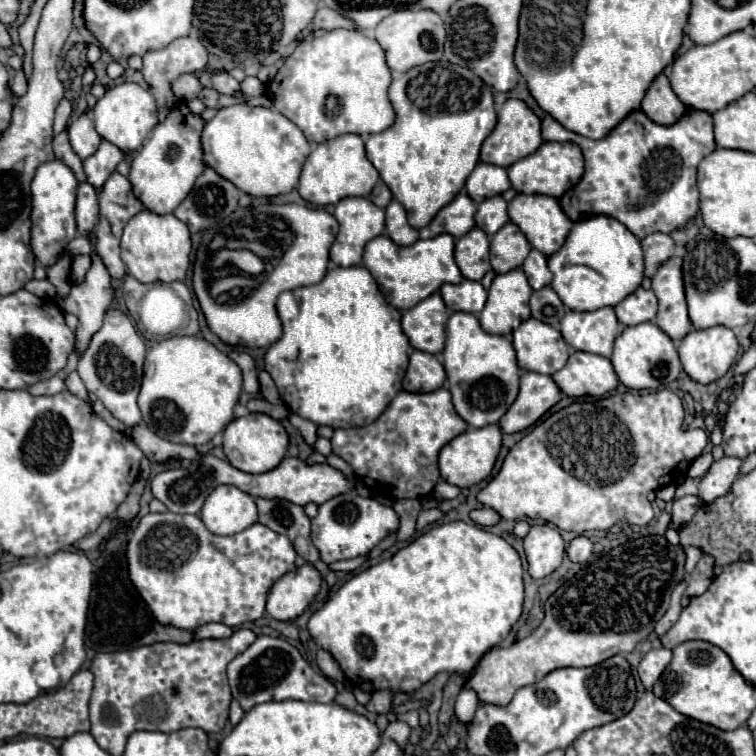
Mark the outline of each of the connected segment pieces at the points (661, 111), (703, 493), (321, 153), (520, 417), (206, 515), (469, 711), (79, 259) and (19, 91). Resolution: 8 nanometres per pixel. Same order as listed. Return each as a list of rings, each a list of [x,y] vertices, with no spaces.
[[[660,74],[648,88],[644,100],[642,100],[644,114],[662,126],[670,126],[686,112],[686,106],[678,100],[678,96],[672,92],[670,82],[664,74]]]
[[[728,456],[714,462],[700,480],[698,498],[708,504],[708,502],[724,496],[730,490],[732,482],[736,480],[740,466],[742,466],[740,458],[728,458]]]
[[[344,134],[324,144],[316,144],[310,156],[306,158],[300,174],[298,192],[300,196],[314,206],[336,204],[348,196],[368,196],[376,182],[380,180],[376,168],[370,164],[364,152],[364,140],[356,134]]]
[[[524,372],[520,378],[520,394],[512,408],[500,418],[498,426],[504,434],[520,432],[532,426],[544,412],[548,412],[562,398],[560,388],[554,384],[552,376],[542,376],[536,372]]]
[[[218,486],[204,502],[200,518],[204,520],[206,528],[212,534],[218,536],[230,536],[230,534],[238,534],[244,528],[252,526],[258,522],[258,510],[256,510],[256,502],[252,496],[248,496],[246,492],[240,492],[236,486]]]
[[[462,690],[458,694],[458,700],[456,700],[456,718],[458,718],[458,722],[468,726],[474,718],[474,712],[476,712],[478,706],[480,706],[478,696],[472,690]]]
[[[76,256],[72,260],[72,282],[78,284],[88,268],[90,268],[90,256]]]
[[[22,70],[16,72],[16,76],[14,76],[12,84],[10,84],[10,90],[12,90],[12,94],[14,94],[16,98],[24,96],[24,92],[26,92],[26,78],[24,78],[24,72],[22,72]]]

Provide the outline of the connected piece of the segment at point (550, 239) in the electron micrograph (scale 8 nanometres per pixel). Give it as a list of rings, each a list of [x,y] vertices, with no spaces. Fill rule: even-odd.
[[[518,194],[508,204],[508,216],[544,256],[554,254],[572,228],[572,220],[564,216],[558,200],[552,196]]]

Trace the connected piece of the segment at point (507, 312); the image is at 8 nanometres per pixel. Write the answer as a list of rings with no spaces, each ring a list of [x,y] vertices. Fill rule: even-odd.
[[[520,268],[498,274],[488,290],[486,306],[478,314],[480,326],[488,334],[510,336],[520,326],[520,316],[522,322],[530,318],[530,294],[532,288]]]

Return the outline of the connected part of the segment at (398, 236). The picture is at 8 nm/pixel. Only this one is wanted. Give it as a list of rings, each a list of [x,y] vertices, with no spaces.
[[[392,200],[386,206],[386,234],[394,244],[400,244],[400,246],[414,244],[420,238],[418,230],[408,224],[404,206],[396,200]]]

